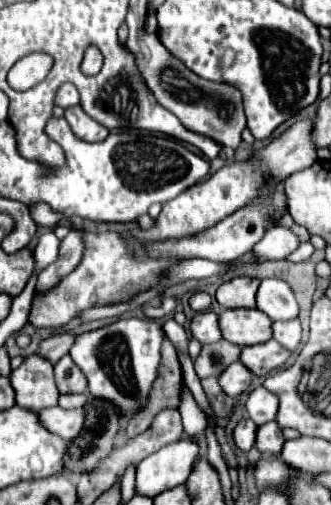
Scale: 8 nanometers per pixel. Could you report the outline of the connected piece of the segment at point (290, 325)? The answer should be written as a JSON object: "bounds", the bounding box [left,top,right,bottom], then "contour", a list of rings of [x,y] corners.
{"bounds":[273,319,301,351],"contour":[[[299,319],[291,321],[275,321],[273,323],[273,339],[283,345],[287,351],[295,351],[301,341],[301,323]]]}

